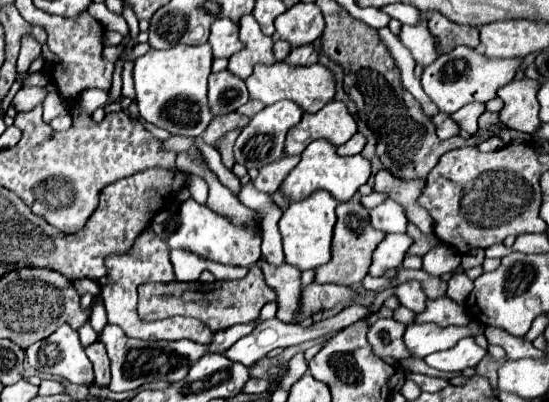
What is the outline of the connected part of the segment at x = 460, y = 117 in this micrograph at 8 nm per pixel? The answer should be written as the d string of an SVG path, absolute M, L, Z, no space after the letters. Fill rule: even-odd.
M471 102L471 104L467 104L467 106L463 106L461 110L457 110L451 118L463 128L463 130L467 130L469 134L475 134L477 132L477 120L479 120L479 116L485 112L485 104L481 104L481 102Z

